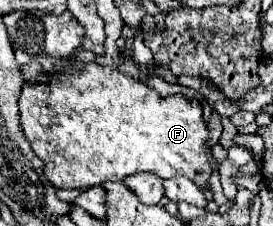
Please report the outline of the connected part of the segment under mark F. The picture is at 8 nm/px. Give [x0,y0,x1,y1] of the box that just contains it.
[19,60,215,188]

